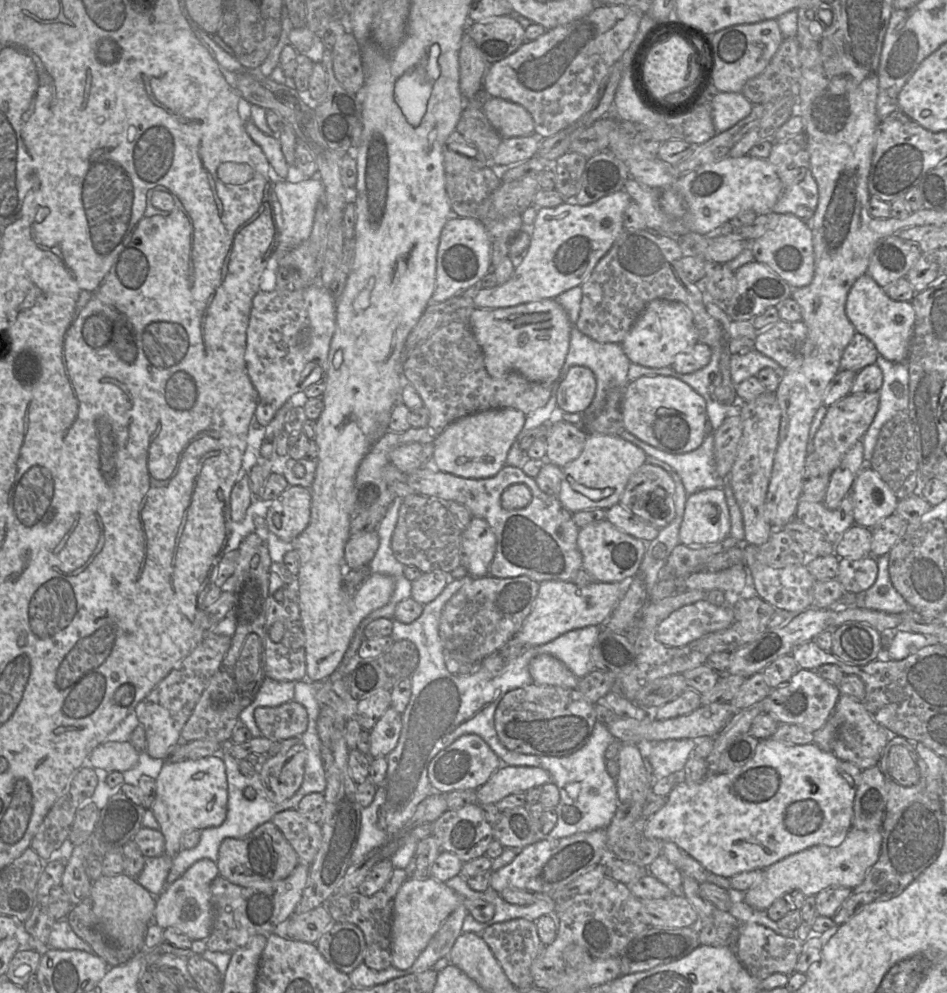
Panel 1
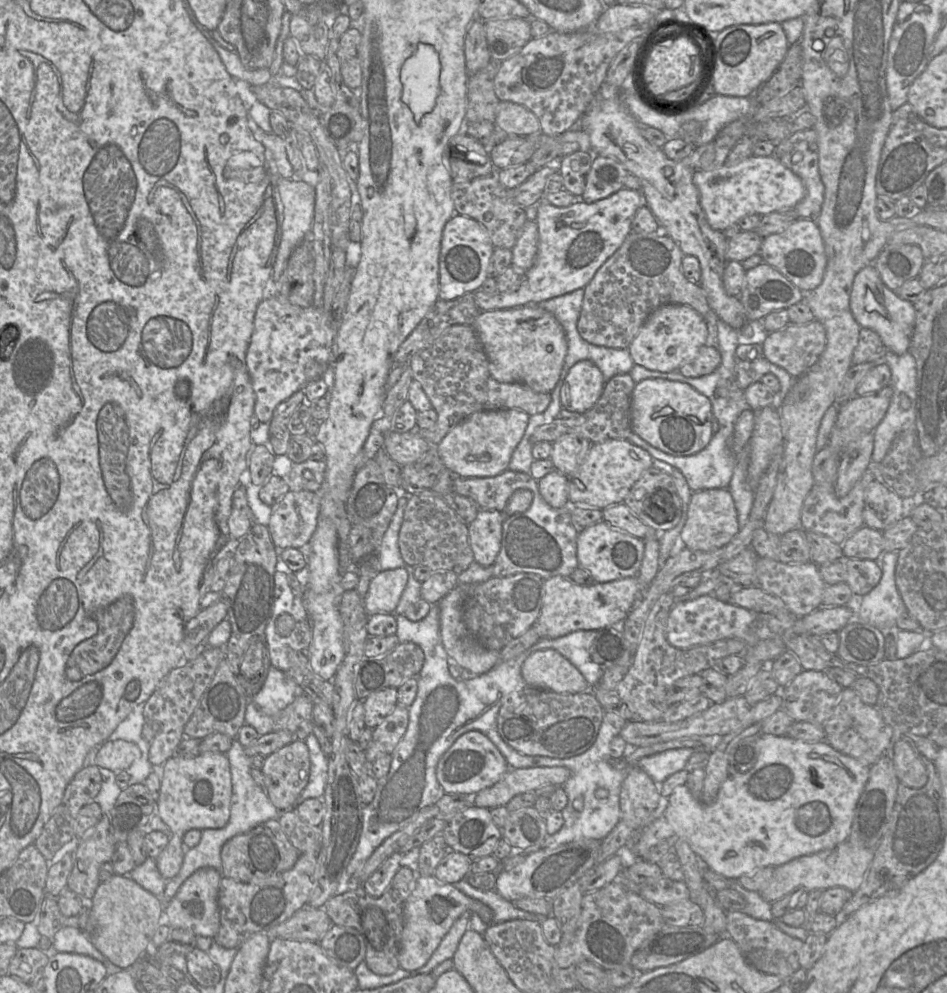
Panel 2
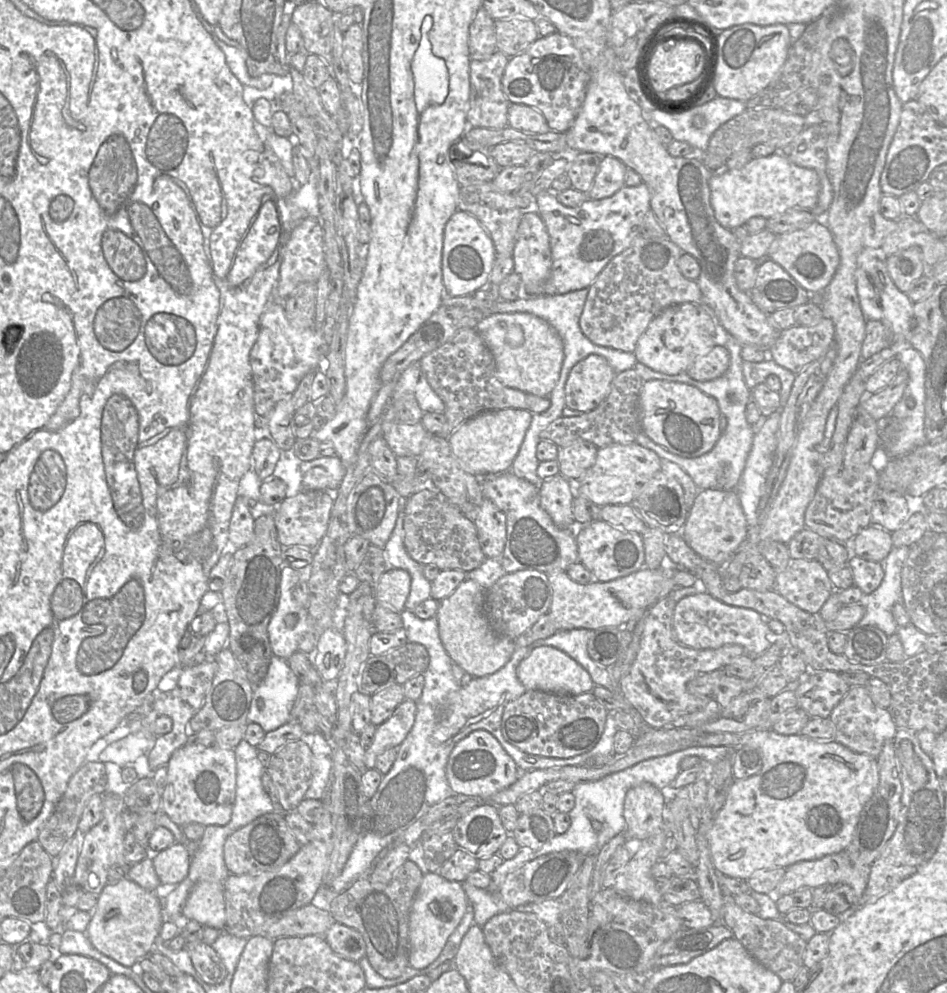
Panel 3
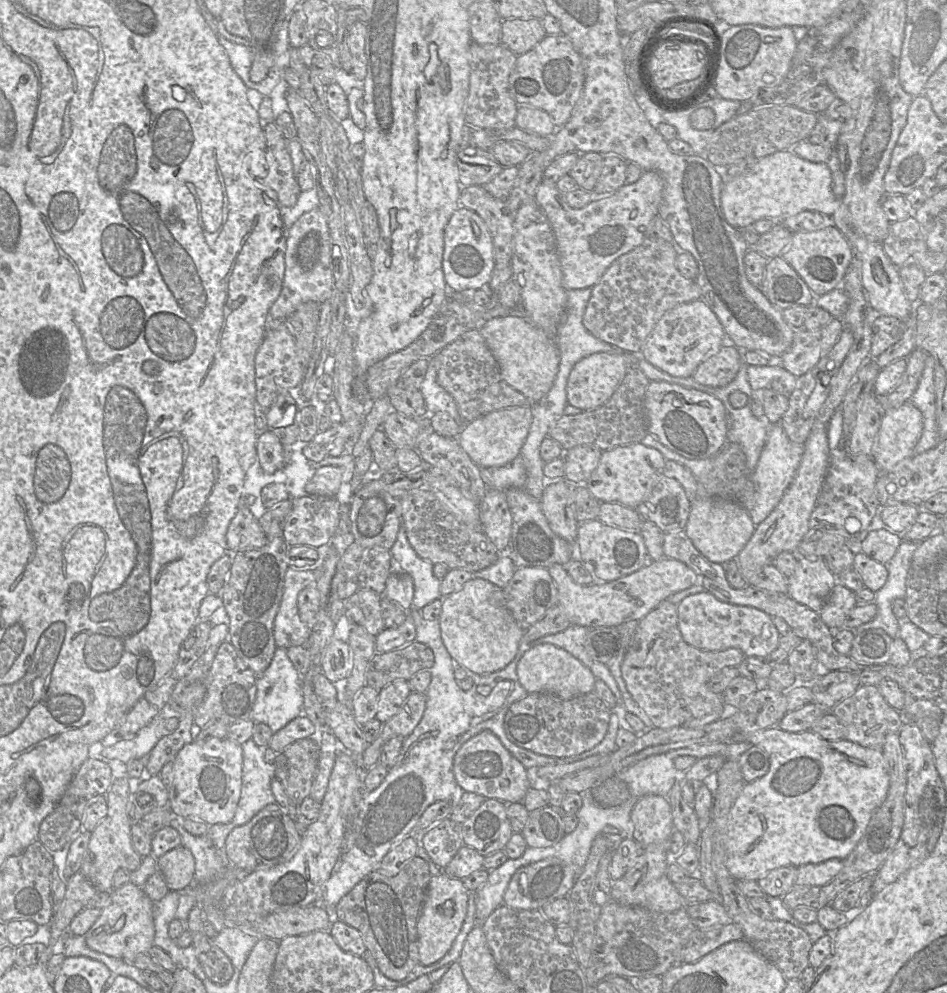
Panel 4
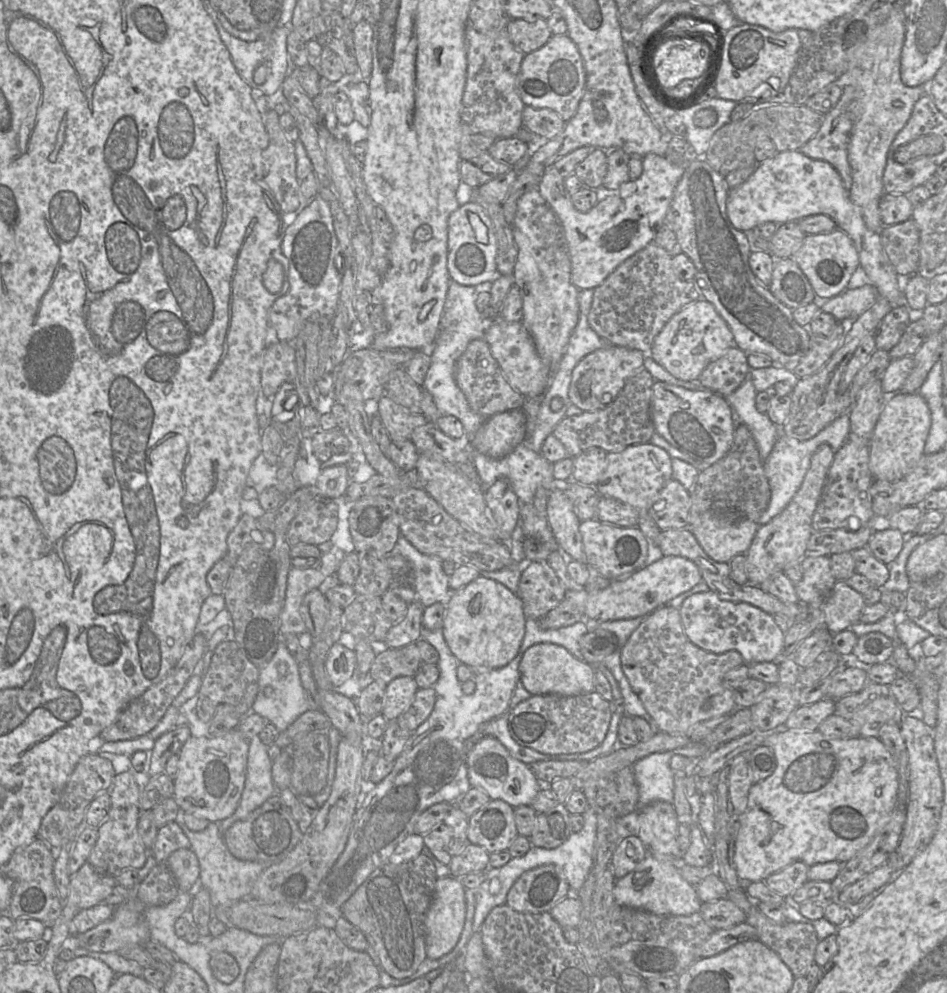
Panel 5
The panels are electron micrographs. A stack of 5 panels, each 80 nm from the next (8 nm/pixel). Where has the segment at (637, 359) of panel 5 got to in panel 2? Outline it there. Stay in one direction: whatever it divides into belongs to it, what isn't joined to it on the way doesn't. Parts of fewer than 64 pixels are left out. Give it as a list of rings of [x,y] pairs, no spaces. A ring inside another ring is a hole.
[[[577,362],[570,368],[560,391],[562,408],[584,414],[597,403],[605,385],[601,371],[593,362]]]

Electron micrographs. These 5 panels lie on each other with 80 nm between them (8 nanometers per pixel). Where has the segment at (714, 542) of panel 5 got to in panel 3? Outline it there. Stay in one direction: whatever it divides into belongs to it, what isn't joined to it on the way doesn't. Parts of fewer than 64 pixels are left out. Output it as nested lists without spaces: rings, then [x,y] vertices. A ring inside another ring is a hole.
[[[700,490],[681,532],[686,543],[703,559],[722,564],[731,558],[748,536],[749,526],[735,490]]]

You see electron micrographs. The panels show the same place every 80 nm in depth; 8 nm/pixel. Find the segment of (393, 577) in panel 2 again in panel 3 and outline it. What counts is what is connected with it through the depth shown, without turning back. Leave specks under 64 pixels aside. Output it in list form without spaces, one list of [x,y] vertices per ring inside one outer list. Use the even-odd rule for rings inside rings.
[[[387,569],[375,589],[376,601],[400,613],[405,609],[410,587],[411,576],[406,570]]]

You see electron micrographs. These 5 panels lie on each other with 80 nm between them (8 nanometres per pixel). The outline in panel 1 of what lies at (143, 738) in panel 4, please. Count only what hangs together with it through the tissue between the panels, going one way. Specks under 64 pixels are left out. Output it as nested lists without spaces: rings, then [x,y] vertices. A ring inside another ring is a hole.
[[[111,741],[97,746],[90,754],[90,760],[94,769],[101,768],[108,773],[123,773],[137,764],[139,754],[140,752],[129,741]]]

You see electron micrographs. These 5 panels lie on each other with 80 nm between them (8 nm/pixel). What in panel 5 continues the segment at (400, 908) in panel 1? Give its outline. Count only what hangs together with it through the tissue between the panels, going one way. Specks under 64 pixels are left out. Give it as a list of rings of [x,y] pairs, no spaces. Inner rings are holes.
[[[453,876],[437,878],[429,910],[426,914],[425,944],[429,959],[438,959],[449,953],[457,944],[466,919],[465,887]]]

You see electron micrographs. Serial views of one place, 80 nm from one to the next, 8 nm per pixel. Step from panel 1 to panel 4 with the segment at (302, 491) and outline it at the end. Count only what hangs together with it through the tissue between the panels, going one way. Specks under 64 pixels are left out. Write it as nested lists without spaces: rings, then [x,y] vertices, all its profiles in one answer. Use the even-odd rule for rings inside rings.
[[[306,495],[293,500],[292,510],[287,517],[283,535],[289,547],[311,546],[317,549],[326,544],[335,534],[339,523],[340,502],[335,497]]]

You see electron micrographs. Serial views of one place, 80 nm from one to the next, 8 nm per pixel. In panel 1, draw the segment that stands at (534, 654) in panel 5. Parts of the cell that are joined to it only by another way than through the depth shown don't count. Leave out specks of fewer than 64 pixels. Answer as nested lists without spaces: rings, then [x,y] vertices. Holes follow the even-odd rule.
[[[548,654],[534,657],[529,663],[529,673],[533,683],[539,685],[576,689],[579,680],[560,660]]]

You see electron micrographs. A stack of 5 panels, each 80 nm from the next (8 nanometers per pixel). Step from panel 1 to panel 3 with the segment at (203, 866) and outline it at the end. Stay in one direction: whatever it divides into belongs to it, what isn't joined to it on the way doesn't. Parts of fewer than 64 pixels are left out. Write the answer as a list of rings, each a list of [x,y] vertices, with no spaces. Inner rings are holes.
[[[204,880],[197,882],[189,893],[182,914],[187,920],[223,930],[226,924],[223,884]]]

